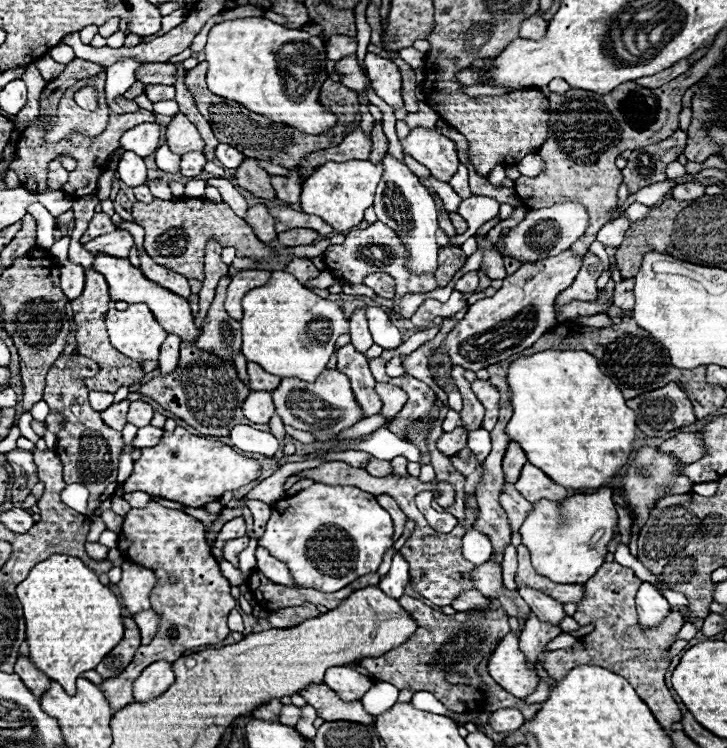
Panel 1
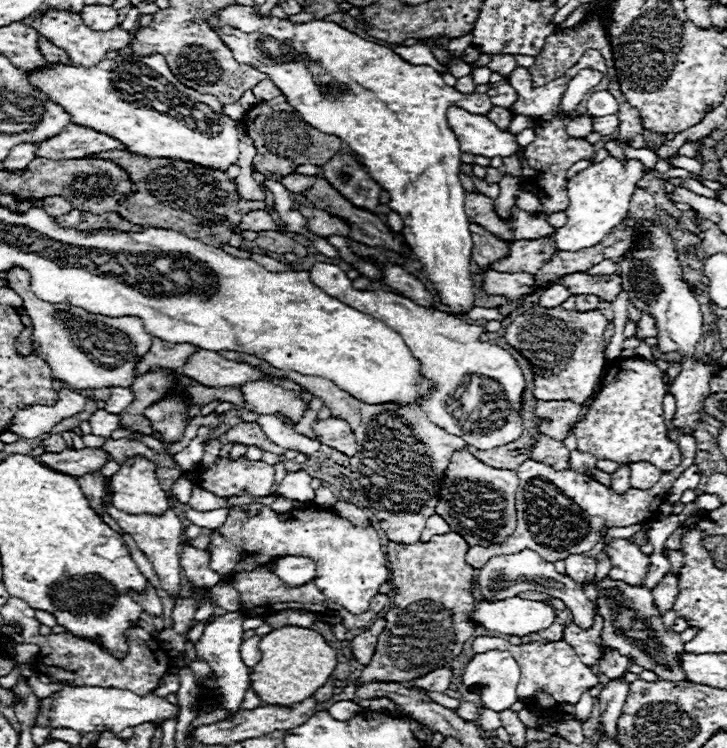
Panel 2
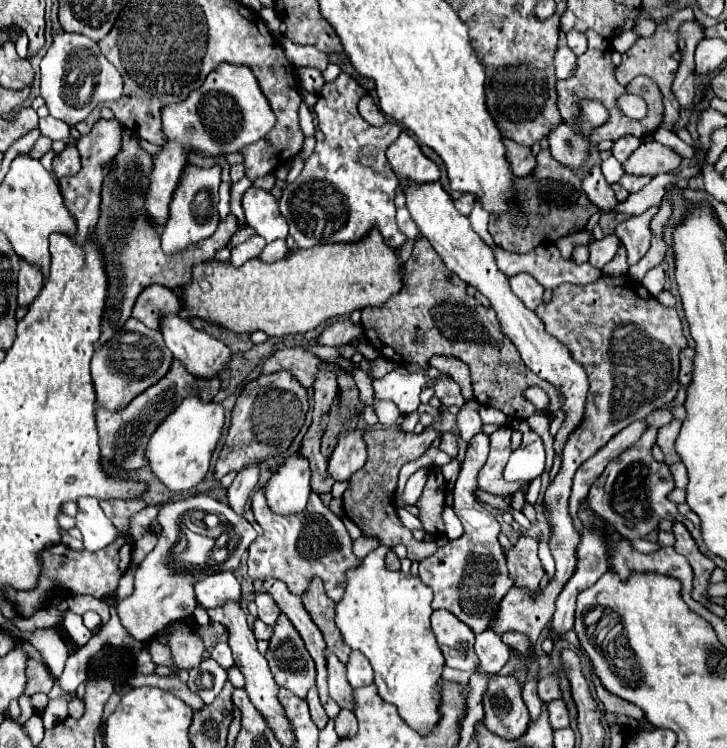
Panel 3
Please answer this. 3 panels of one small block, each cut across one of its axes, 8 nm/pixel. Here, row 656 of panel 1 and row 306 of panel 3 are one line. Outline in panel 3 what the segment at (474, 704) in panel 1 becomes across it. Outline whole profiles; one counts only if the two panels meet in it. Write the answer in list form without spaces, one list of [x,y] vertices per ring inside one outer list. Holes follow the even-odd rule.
[[[424,236],[420,240],[416,240],[412,256],[410,256],[410,260],[404,262],[400,276],[402,276],[402,288],[398,294],[394,294],[388,302],[384,302],[378,308],[362,310],[364,334],[376,346],[376,350],[380,350],[380,354],[384,358],[388,358],[396,364],[412,364],[414,362],[420,368],[426,368],[428,360],[436,354],[456,356],[470,368],[474,396],[476,396],[478,404],[494,406],[514,420],[526,420],[532,414],[538,414],[538,410],[522,398],[522,390],[528,386],[540,386],[548,394],[550,404],[544,410],[546,416],[560,410],[560,400],[556,400],[556,390],[552,388],[552,384],[540,380],[536,374],[532,374],[528,368],[524,368],[524,362],[520,360],[520,354],[516,352],[516,348],[504,340],[504,336],[496,324],[496,314],[492,312],[492,308],[482,306],[480,302],[476,302],[472,296],[466,294],[466,286],[460,284],[460,280],[456,280],[456,276],[452,276],[452,272],[448,272],[448,268],[444,268],[444,262],[440,260],[440,256],[436,256],[436,250],[430,246],[430,242]],[[416,334],[424,334],[426,344],[414,344]]]

